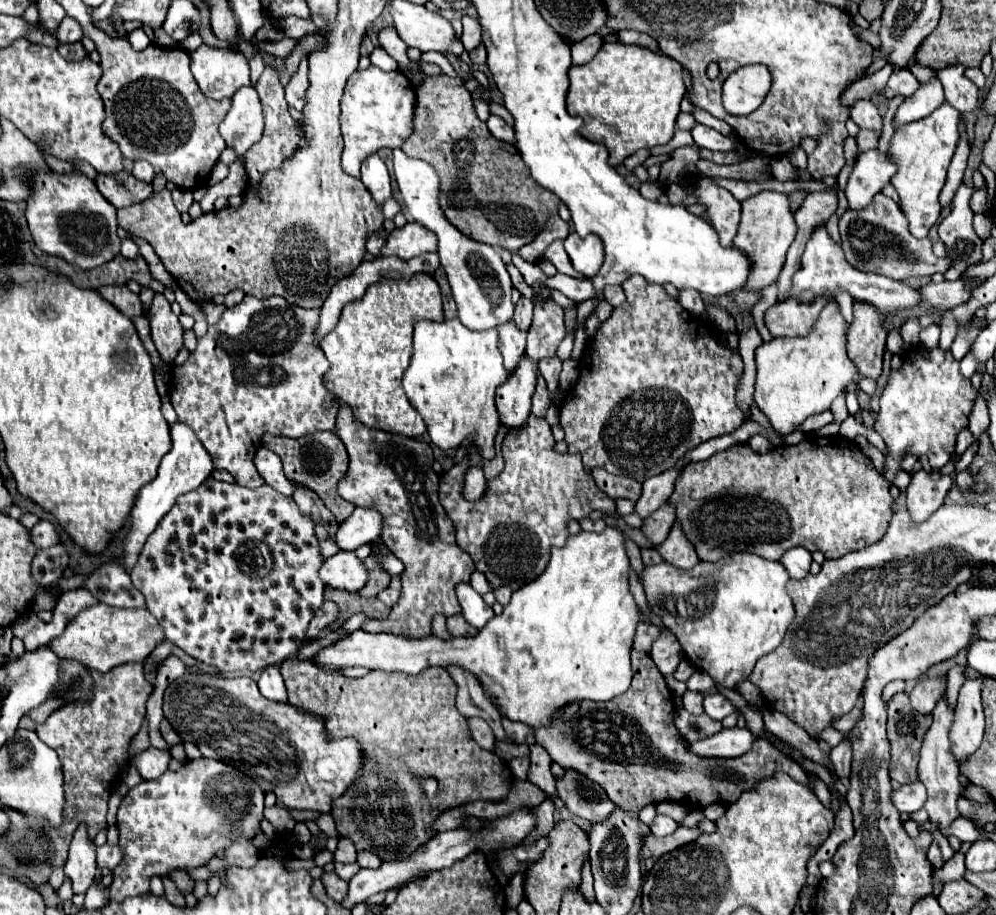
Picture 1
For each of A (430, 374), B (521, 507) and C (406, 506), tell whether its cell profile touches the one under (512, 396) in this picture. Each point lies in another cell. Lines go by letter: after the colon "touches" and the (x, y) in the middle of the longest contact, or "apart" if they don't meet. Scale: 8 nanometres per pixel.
A: touches (495, 400)
B: touches (521, 426)
C: apart

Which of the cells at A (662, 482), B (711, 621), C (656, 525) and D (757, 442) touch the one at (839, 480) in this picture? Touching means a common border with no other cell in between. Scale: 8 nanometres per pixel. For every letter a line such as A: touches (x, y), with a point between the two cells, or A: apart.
A: touches (675, 484)
B: touches (740, 551)
C: touches (675, 508)
D: touches (758, 452)

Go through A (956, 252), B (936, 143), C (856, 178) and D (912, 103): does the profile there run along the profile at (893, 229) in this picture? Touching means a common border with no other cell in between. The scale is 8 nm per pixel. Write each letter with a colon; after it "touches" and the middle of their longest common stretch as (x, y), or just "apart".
A: touches (951, 263)
B: touches (907, 225)
C: touches (866, 205)
D: apart

